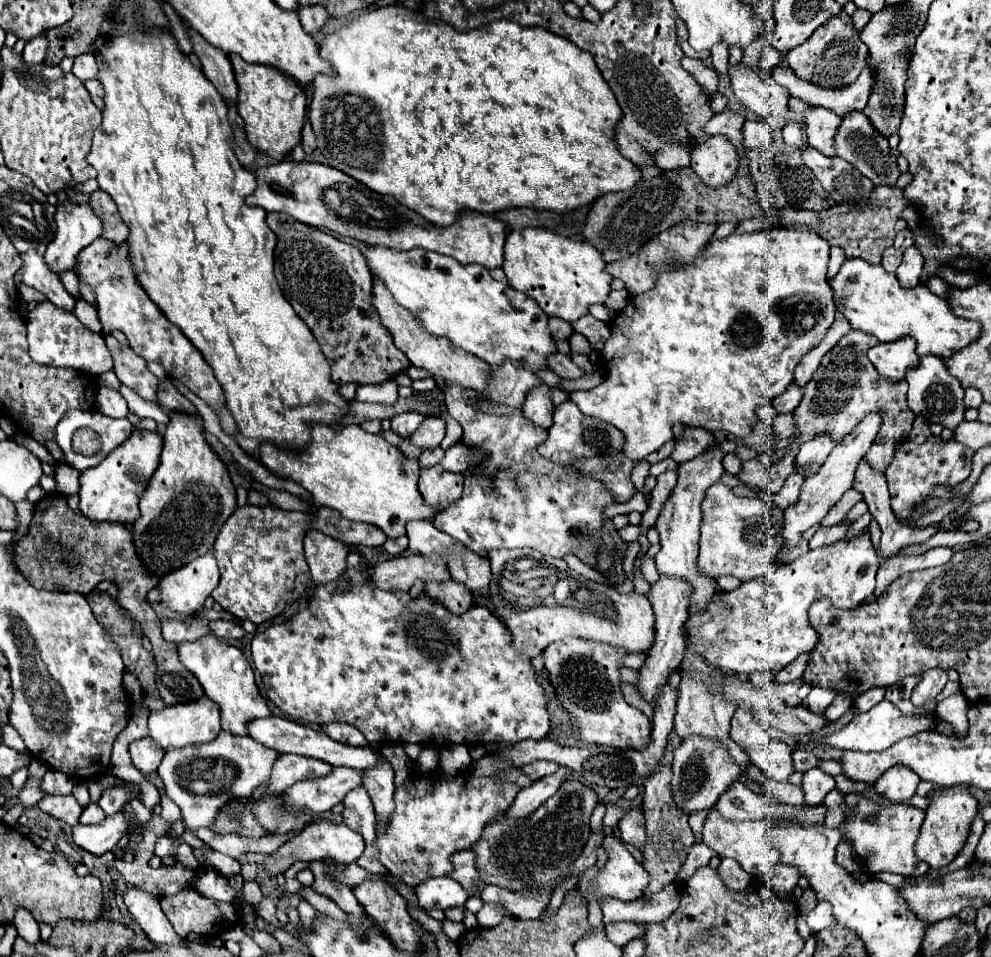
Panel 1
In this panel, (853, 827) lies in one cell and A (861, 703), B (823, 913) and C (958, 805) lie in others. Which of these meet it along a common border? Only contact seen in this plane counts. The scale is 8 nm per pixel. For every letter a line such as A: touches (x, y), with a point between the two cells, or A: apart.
A: apart
B: apart
C: touches (915, 844)

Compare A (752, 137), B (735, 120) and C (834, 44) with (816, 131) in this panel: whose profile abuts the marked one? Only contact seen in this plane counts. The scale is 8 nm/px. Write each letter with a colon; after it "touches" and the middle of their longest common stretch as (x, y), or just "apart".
A: apart
B: apart
C: apart

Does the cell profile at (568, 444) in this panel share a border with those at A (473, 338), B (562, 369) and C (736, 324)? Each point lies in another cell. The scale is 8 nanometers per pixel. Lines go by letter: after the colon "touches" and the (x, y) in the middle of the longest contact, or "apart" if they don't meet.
A: apart
B: apart
C: touches (602, 420)

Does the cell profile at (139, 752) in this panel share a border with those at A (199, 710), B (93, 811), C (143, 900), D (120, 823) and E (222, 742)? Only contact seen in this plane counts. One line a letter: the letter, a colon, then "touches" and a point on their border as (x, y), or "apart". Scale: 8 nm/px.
A: touches (156, 743)
B: apart
C: apart
D: apart
E: touches (160, 762)

